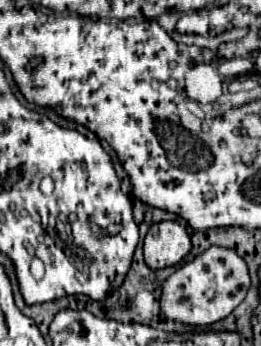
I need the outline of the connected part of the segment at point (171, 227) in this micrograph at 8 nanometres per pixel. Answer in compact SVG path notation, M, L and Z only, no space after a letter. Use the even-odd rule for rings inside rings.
M161 221L161 223L153 223L145 235L143 241L143 253L145 253L145 263L151 269L163 269L163 267L171 267L177 265L191 249L191 239L187 237L187 229L181 227L177 221Z

